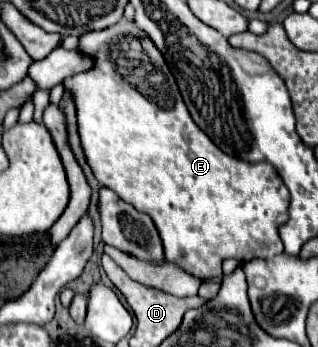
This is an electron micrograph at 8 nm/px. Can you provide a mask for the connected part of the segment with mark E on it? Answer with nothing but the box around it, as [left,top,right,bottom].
[64,21,290,279]

